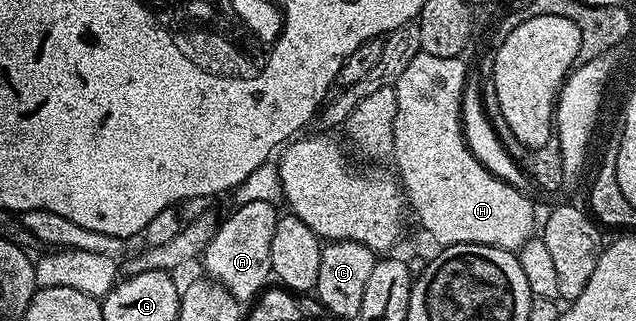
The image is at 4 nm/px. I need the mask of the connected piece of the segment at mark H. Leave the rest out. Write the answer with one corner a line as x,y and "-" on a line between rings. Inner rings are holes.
419,53
395,82
397,92
396,124
393,126
393,162
407,203
416,212
423,228
438,242
439,247
458,243
476,243
519,251
534,230
534,206
527,193
502,182
480,164
466,144
461,125
463,88
468,67
461,57
438,57

